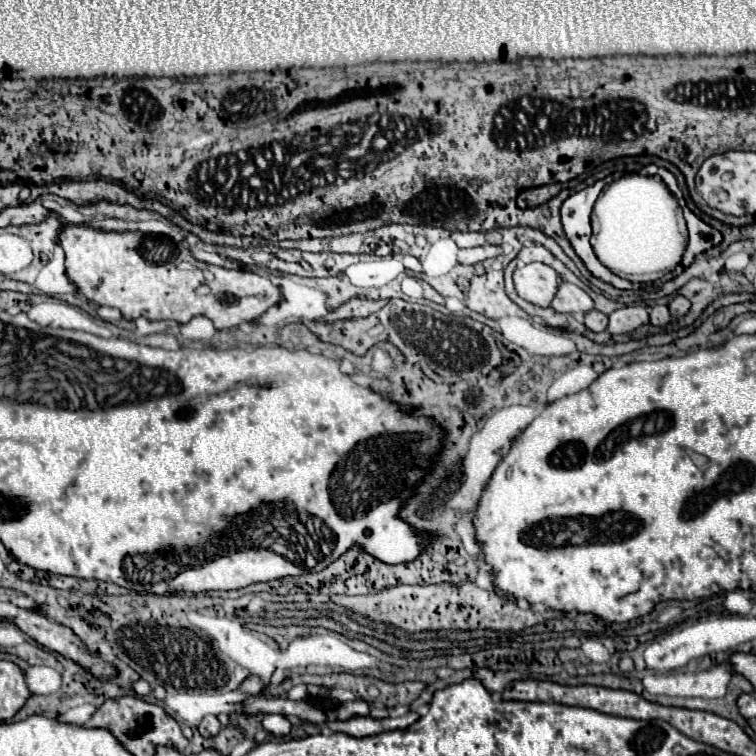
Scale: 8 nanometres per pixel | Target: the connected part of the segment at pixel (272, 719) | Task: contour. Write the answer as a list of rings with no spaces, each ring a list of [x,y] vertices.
[[[267,713],[263,717],[263,727],[275,737],[285,737],[291,731],[291,723],[283,715],[275,715],[275,713]]]

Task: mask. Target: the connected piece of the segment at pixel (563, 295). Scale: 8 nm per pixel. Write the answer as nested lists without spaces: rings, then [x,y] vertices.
[[[563,281],[553,303],[551,303],[551,307],[557,313],[571,313],[571,315],[581,317],[581,315],[587,315],[591,309],[595,309],[595,303],[583,289],[579,289],[573,283]]]

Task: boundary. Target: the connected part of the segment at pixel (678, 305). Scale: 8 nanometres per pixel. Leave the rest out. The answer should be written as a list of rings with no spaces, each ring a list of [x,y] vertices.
[[[677,295],[671,303],[669,303],[669,309],[671,309],[671,315],[673,317],[685,317],[687,313],[689,313],[689,307],[691,307],[691,303],[689,303],[689,299],[685,299],[683,295]]]

